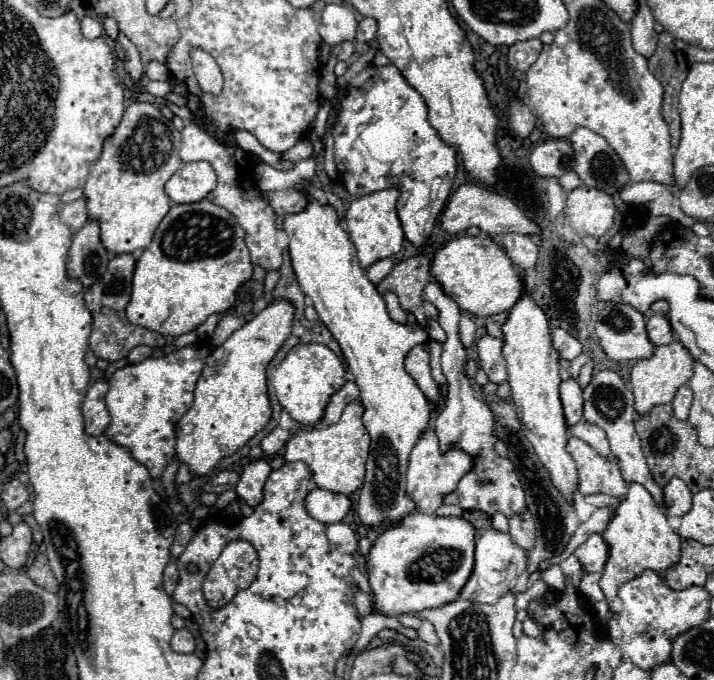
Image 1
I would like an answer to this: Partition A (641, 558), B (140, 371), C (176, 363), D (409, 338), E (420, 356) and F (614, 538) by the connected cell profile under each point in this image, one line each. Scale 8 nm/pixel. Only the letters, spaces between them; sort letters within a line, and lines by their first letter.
A F
B C
D
E

